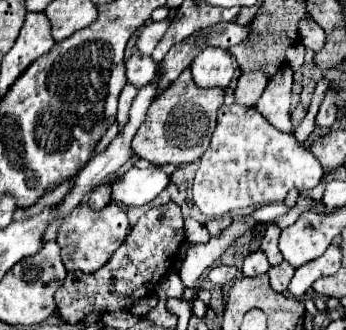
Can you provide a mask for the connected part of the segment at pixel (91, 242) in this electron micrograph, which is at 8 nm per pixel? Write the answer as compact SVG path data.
M81 203L77 209L71 211L71 215L65 217L57 233L57 243L61 247L61 259L65 269L95 273L111 259L115 249L125 241L127 229L129 229L127 213L117 203L109 203L101 211L93 211L87 203Z

